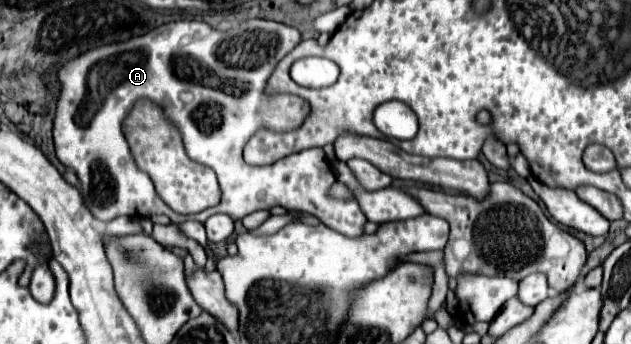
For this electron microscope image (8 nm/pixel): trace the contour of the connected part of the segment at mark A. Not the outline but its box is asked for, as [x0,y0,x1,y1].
[54,18,422,238]

